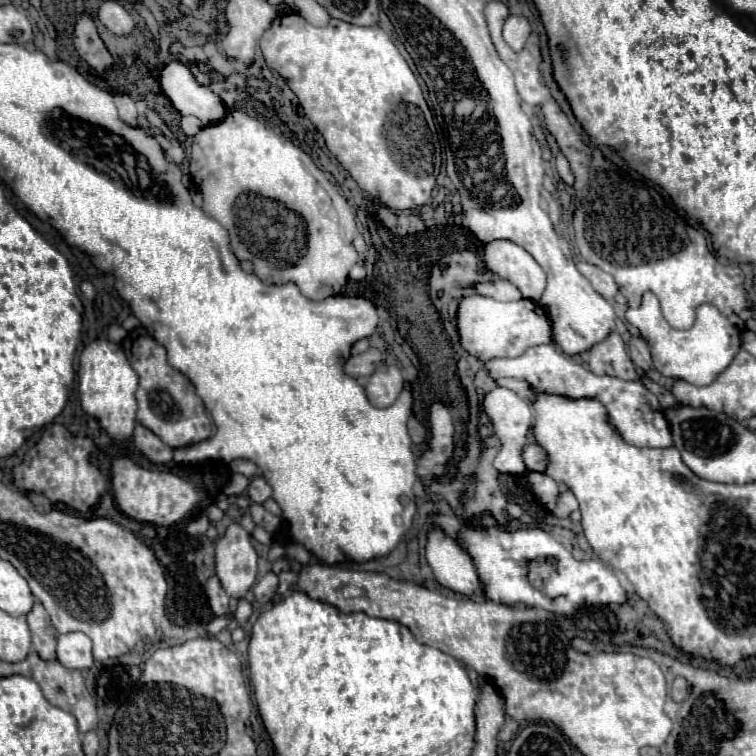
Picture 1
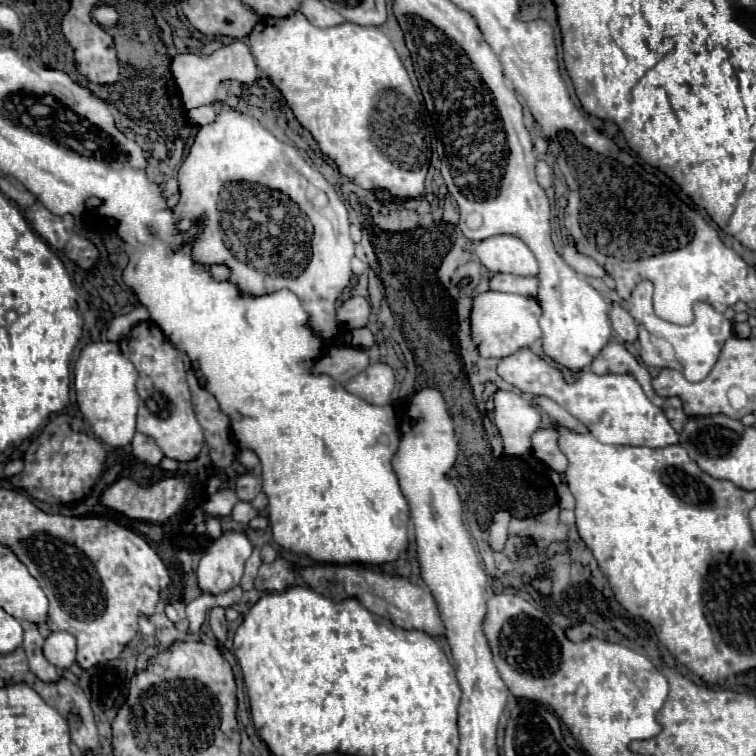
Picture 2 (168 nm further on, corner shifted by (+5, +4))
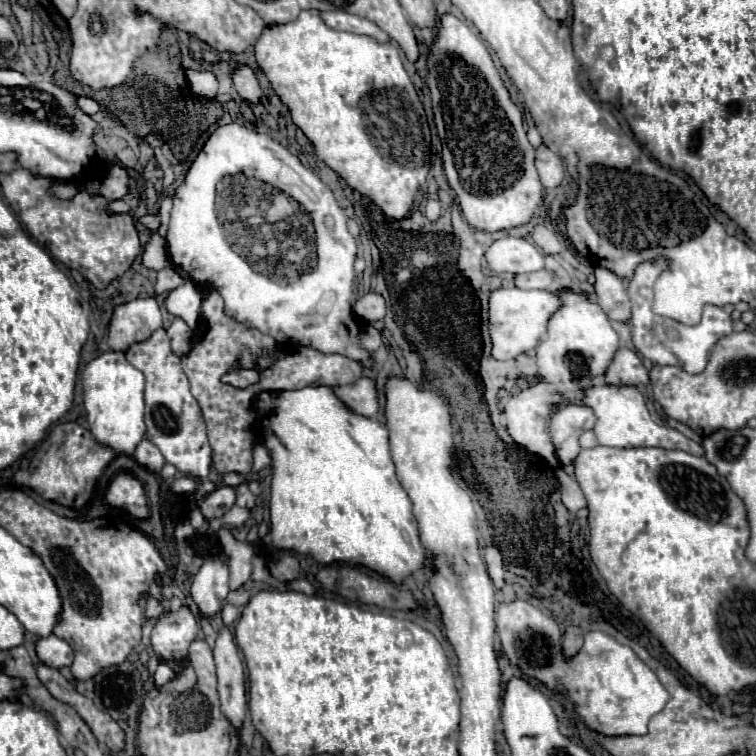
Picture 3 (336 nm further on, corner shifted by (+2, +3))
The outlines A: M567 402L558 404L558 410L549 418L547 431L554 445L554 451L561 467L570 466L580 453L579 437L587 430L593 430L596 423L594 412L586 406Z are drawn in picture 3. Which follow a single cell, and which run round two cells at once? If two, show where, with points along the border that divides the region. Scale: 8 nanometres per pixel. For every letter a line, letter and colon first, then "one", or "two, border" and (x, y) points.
A: one

